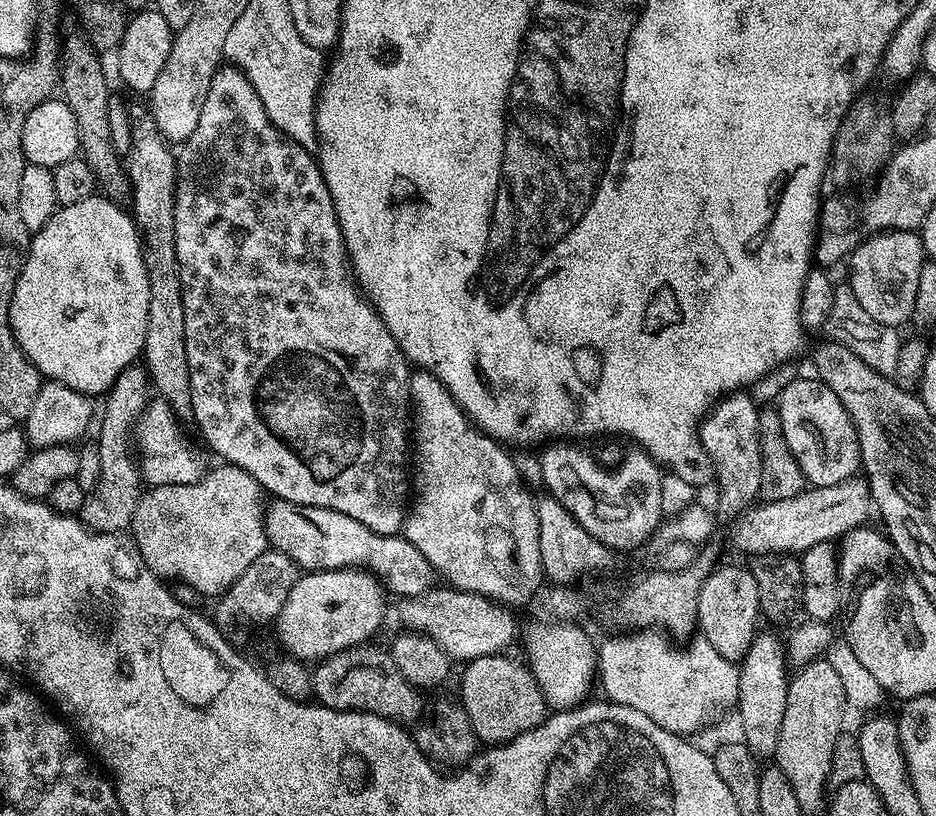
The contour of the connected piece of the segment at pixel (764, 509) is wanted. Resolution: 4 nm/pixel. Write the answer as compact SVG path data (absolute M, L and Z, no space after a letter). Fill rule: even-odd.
M853 478L821 488L808 486L794 498L760 502L741 511L731 521L732 544L740 552L756 552L752 554L757 557L799 554L815 544L839 541L845 533L861 527L873 508L867 479Z

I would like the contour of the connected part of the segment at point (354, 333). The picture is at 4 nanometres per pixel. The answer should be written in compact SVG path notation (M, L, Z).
M216 56L214 62L210 62L210 70L206 72L206 82L202 82L202 98L198 98L198 110L194 118L194 126L190 126L190 134L175 149L172 160L167 161L168 182L165 192L165 207L167 211L167 238L168 238L168 261L170 268L175 274L178 283L178 296L181 299L181 319L183 320L183 354L187 369L187 388L190 397L190 418L194 422L192 432L194 436L204 443L203 451L209 456L217 456L221 465L238 470L238 474L243 476L249 485L252 484L265 496L274 496L283 504L309 504L310 506L322 506L342 518L346 522L354 522L360 530L366 530L374 538L386 538L396 540L400 535L400 526L404 521L406 511L406 488L402 483L402 469L406 464L406 416L402 409L405 407L404 386L405 377L402 378L401 369L396 367L392 361L392 355L385 348L384 341L380 338L376 328L359 311L357 313L350 305L344 301L344 296L340 293L340 284L336 281L336 276L332 273L333 257L330 255L330 229L325 215L323 198L320 196L319 186L316 185L314 174L312 173L312 161L308 159L305 149L299 141L286 135L280 128L275 128L270 121L264 119L264 111L258 102L258 98L252 89L252 83L244 73L244 69L239 63L228 56Z

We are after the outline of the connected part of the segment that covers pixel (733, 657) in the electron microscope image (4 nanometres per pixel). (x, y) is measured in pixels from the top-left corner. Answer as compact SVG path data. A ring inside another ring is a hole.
M728 564L725 568L714 568L701 579L696 590L694 620L696 616L696 624L700 627L699 635L702 639L722 658L736 662L747 651L748 642L757 627L756 620L758 621L760 616L758 588L747 567L735 568L734 565Z

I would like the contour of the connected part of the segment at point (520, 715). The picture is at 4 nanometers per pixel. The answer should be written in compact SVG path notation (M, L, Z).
M469 659L463 665L465 668L456 676L454 707L462 714L466 730L470 730L472 739L481 749L500 748L503 744L509 744L514 738L518 738L526 730L530 730L530 726L536 723L536 705L527 685L511 663L476 659Z

